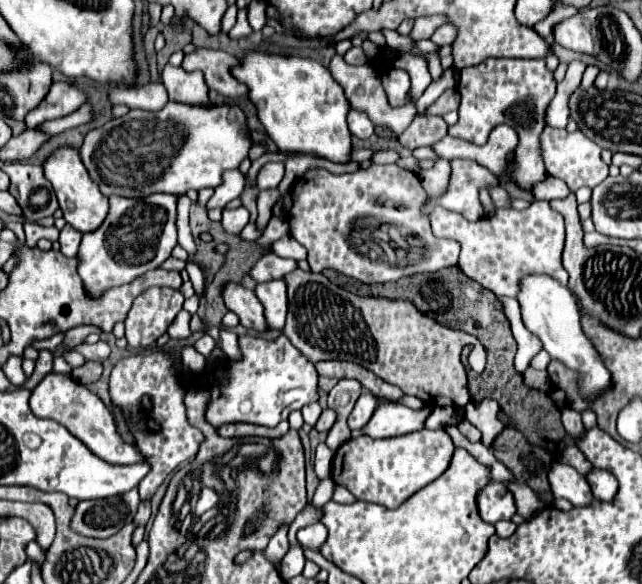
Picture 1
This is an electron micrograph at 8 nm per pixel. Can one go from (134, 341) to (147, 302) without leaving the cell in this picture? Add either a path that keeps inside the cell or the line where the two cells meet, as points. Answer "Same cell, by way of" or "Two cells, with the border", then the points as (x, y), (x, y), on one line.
Same cell, by way of (136, 321)

